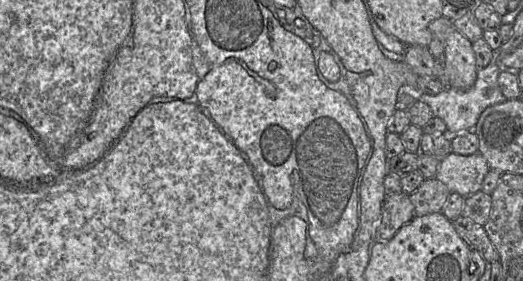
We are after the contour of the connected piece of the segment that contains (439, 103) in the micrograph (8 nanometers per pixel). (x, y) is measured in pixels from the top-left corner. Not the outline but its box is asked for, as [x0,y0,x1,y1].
[418,53,507,136]

